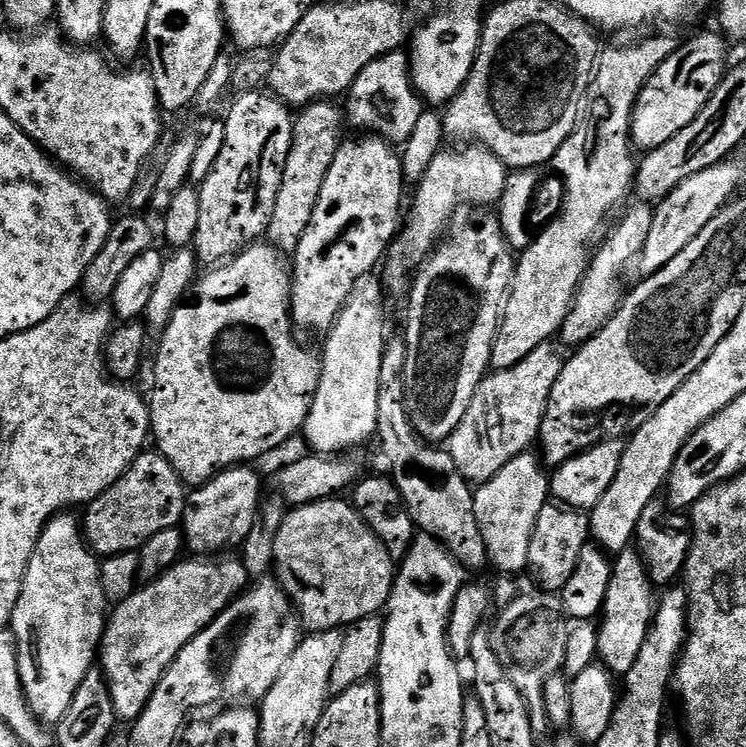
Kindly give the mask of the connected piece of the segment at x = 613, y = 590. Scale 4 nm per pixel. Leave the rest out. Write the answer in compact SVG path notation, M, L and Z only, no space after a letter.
M625 550L615 557L610 586L606 590L606 602L598 620L596 633L596 651L599 659L603 667L616 678L623 678L634 666L638 650L642 650L642 642L646 642L649 627L654 619L654 581L645 557L639 551L632 551Z

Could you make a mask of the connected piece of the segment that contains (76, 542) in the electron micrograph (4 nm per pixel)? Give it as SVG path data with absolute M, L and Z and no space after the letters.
M57 514L44 524L36 545L28 555L28 563L22 569L20 597L12 608L10 636L16 651L20 689L29 711L41 722L55 722L62 718L78 682L90 671L91 664L88 663L91 660L93 663L94 646L99 645L100 633L104 631L106 623L106 612L100 609L96 601L105 599L104 587L100 584L101 561L88 547L77 517L75 520L66 515L70 514Z

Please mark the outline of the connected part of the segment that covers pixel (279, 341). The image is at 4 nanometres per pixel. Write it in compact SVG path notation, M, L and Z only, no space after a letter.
M253 242L231 258L209 267L208 273L205 276L203 273L193 283L186 302L181 303L180 307L174 310L168 325L165 326L163 332L159 333L160 345L156 348L156 365L152 368L152 396L147 397L148 413L152 423L150 436L154 441L155 451L161 452L166 458L166 462L170 462L170 466L174 466L174 470L180 475L185 485L199 486L211 480L217 472L225 468L240 466L245 462L256 462L252 460L258 459L263 452L270 451L275 444L290 439L295 432L297 435L304 427L304 420L308 416L308 405L320 381L321 357L317 353L315 356L314 353L307 352L296 341L295 334L297 335L297 333L294 331L290 311L290 272L285 261L284 264L280 261L280 256L281 253L271 244Z

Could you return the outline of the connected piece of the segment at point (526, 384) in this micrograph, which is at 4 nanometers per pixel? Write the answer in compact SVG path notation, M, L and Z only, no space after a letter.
M541 346L526 354L526 358L522 358L513 368L502 368L485 376L466 410L466 418L458 422L446 441L446 451L454 458L454 466L458 466L465 480L476 486L484 484L494 478L494 474L498 474L498 470L502 470L506 462L510 462L515 456L521 456L529 446L537 443L550 390L558 378L561 363L562 356L552 346Z

